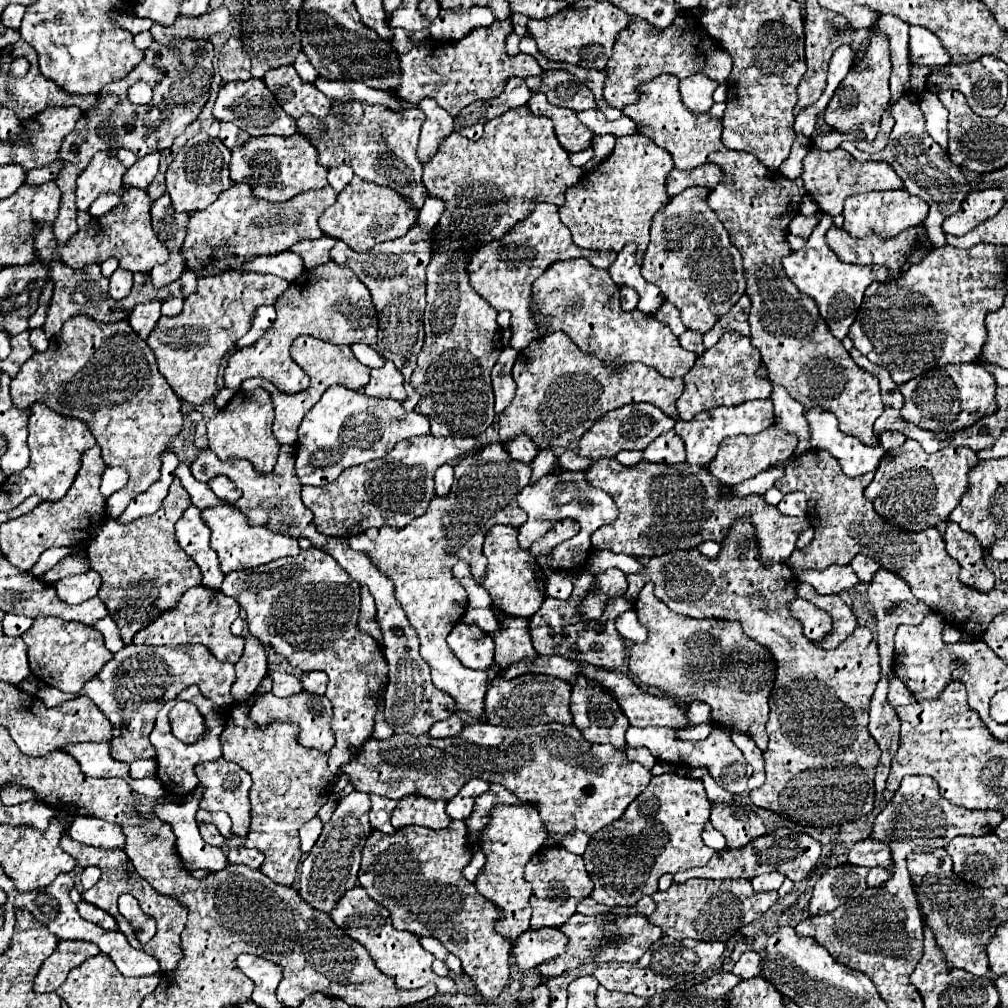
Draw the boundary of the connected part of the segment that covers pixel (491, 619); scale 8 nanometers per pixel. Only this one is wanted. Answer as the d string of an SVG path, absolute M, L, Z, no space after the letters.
M468 607L464 615L464 620L466 620L466 624L476 624L480 630L484 630L488 634L492 634L496 630L496 622L498 622L491 608Z

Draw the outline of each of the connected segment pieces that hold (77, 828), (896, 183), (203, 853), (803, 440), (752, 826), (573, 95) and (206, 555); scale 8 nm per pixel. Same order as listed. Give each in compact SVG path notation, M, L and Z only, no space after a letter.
M76 816L68 834L80 844L102 850L124 850L126 844L126 836L118 824L108 824L90 816Z
M836 148L830 152L810 150L804 158L802 180L804 180L808 194L818 204L818 208L830 216L842 214L842 204L848 196L862 194L862 192L874 192L874 190L878 192L878 190L904 188L902 180L898 178L898 174L894 172L894 168L888 162L858 162L842 148Z
M198 786L192 793L185 797L185 803L174 804L174 802L168 802L164 800L162 804L156 804L152 808L152 812L166 824L170 824L174 836L176 836L176 846L178 846L178 852L180 852L180 858L184 862L184 866L188 870L198 870L198 868L206 868L206 870L212 870L212 872L218 872L218 870L224 870L228 866L228 860L224 856L224 852L220 848L212 848L212 846L206 846L204 840L200 838L198 834L198 822L196 822L196 812L199 810L199 803L202 798L204 789Z
M774 384L772 392L772 402L774 402L774 412L776 412L776 426L784 428L786 432L794 432L798 436L798 448L794 454L802 454L804 450L810 450L808 446L808 424L804 418L804 406L790 398L784 386Z
M736 800L732 804L714 804L710 822L724 834L728 850L740 850L752 840L766 834L762 820L742 800Z
M550 70L540 76L526 78L526 84L534 94L536 92L546 94L548 102L554 106L570 108L576 112L590 110L590 108L598 110L598 104L594 102L592 92L576 76L564 70Z
M190 506L176 522L176 542L200 566L204 576L202 584L210 590L218 590L224 574L220 572L216 552L210 548L210 530L200 518L200 508Z

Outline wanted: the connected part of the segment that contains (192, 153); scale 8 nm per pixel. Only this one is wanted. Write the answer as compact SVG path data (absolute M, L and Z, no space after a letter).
M198 134L196 138L188 140L166 170L166 188L172 198L172 206L178 212L190 214L196 210L204 210L208 204L212 204L220 192L230 188L228 162L230 162L230 150L218 138L212 138L208 134Z

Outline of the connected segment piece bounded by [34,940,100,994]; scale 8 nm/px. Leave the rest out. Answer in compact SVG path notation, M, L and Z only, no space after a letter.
M60 940L54 954L48 960L44 960L42 968L38 970L34 978L34 992L36 994L54 992L66 980L72 968L80 966L82 962L96 954L100 954L96 944L80 940Z

